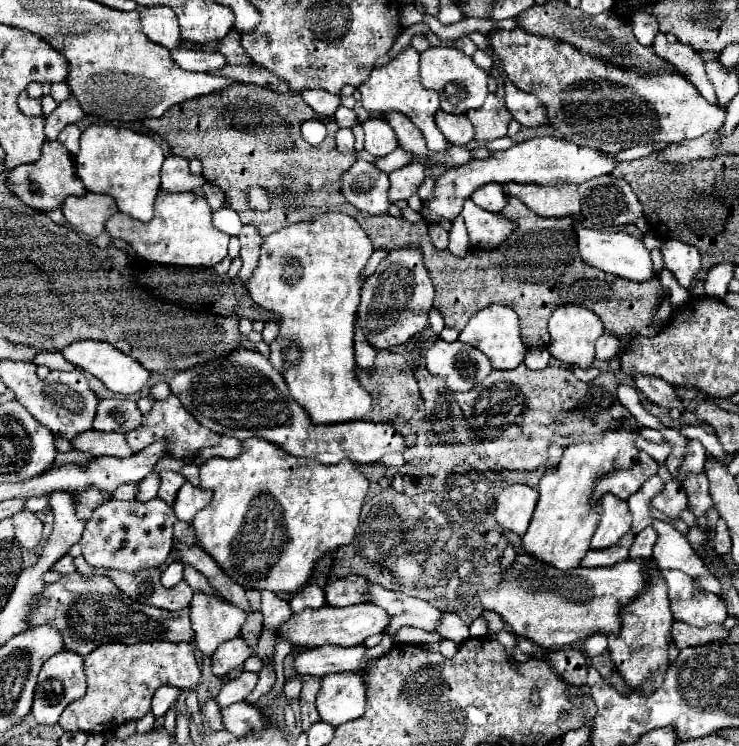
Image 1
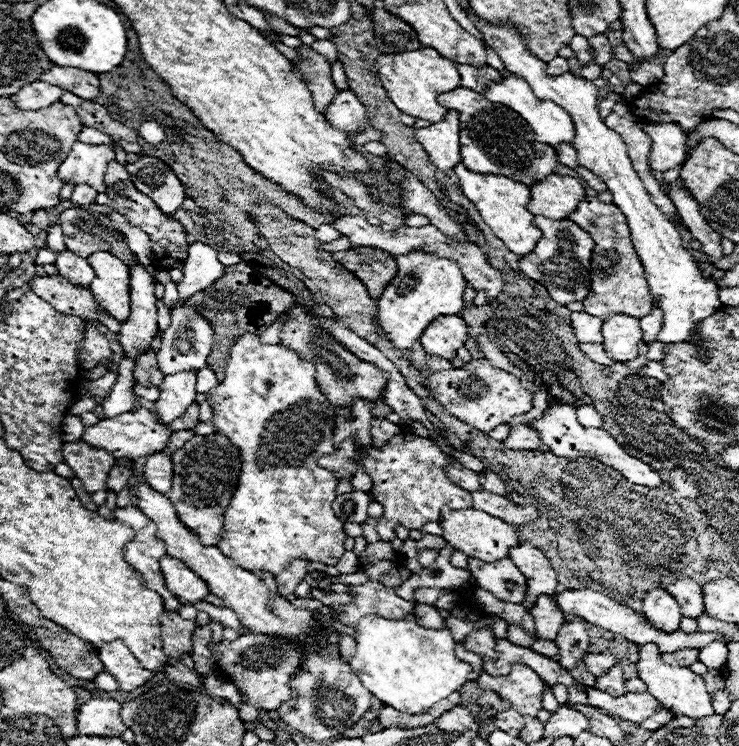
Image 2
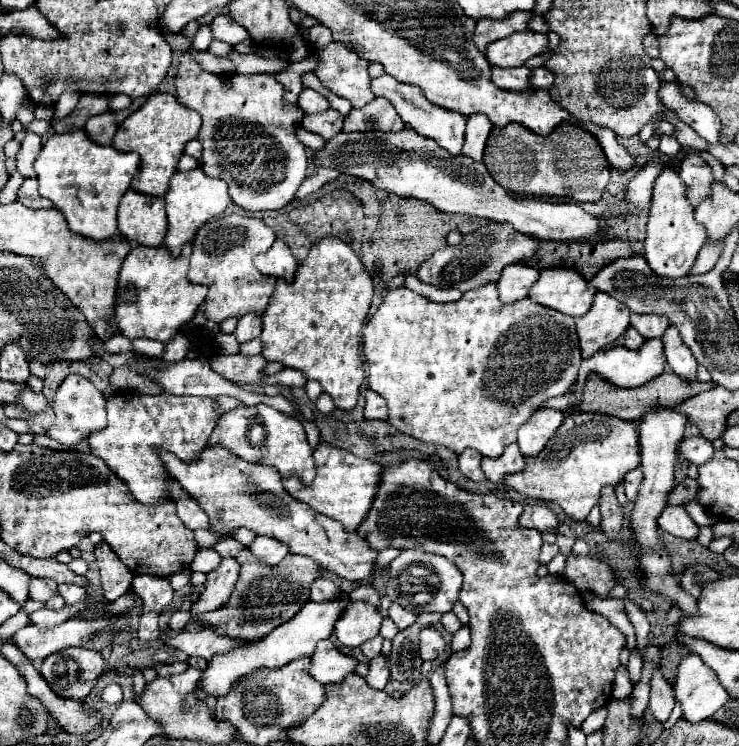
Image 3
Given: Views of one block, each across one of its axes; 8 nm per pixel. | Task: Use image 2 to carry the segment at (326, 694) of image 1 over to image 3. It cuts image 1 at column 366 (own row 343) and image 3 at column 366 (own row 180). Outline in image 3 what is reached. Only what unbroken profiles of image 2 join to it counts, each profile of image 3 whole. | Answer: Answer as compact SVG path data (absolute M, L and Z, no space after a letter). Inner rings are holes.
M350 602L346 612L338 618L334 634L342 646L358 648L366 640L380 634L382 614L366 602Z

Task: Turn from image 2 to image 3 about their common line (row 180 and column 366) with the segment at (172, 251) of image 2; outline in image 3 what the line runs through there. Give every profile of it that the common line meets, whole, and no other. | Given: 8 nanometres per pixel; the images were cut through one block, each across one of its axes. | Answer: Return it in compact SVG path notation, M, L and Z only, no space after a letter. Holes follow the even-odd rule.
M374 98L364 108L352 110L344 120L346 132L370 132L370 130L400 132L402 128L404 128L402 118L398 118L396 110L386 98Z

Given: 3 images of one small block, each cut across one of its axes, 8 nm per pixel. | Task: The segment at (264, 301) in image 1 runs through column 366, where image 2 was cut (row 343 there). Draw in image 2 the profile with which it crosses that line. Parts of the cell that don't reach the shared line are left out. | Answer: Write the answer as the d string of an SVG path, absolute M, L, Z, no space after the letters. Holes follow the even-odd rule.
M412 250L410 254L396 256L398 274L392 278L384 294L378 298L378 324L382 334L390 336L396 348L410 348L424 328L436 316L452 316L464 308L466 280L454 260L440 258L424 250ZM244 334L230 350L224 374L224 380L206 394L206 400L214 410L216 430L224 432L242 452L242 474L232 502L226 508L226 532L218 542L218 548L226 556L242 562L244 568L252 570L258 578L262 578L262 570L272 576L280 574L296 558L336 566L338 558L346 552L344 542L348 538L344 522L338 520L332 510L338 480L332 472L316 464L318 458L334 452L334 406L314 382L314 364L302 360L296 352L282 348L280 344L268 346L262 344L256 334Z

